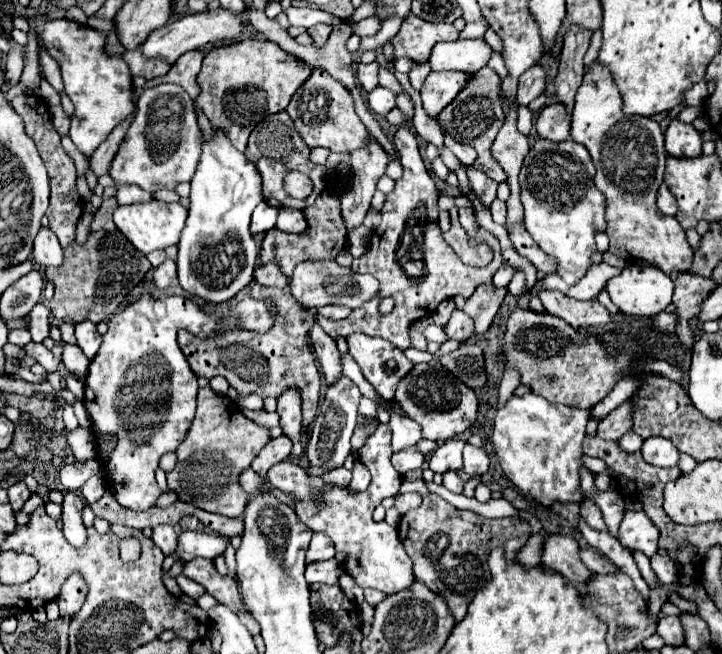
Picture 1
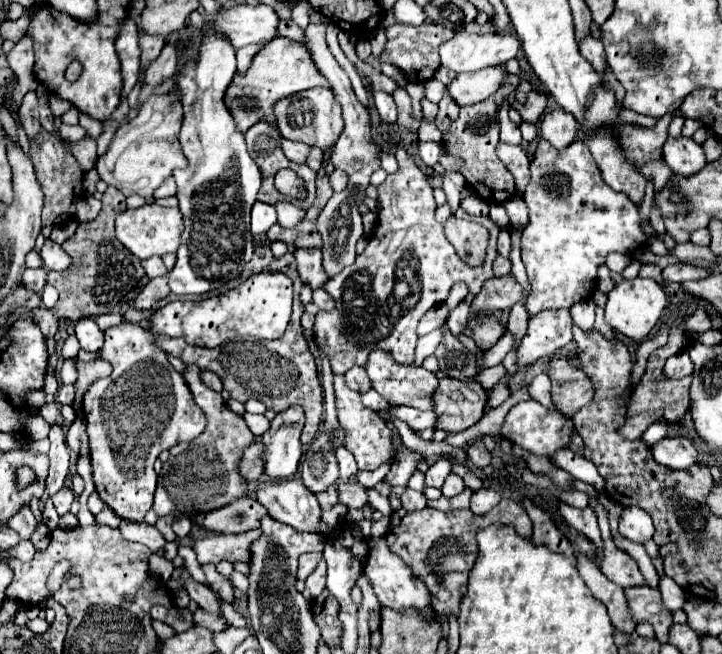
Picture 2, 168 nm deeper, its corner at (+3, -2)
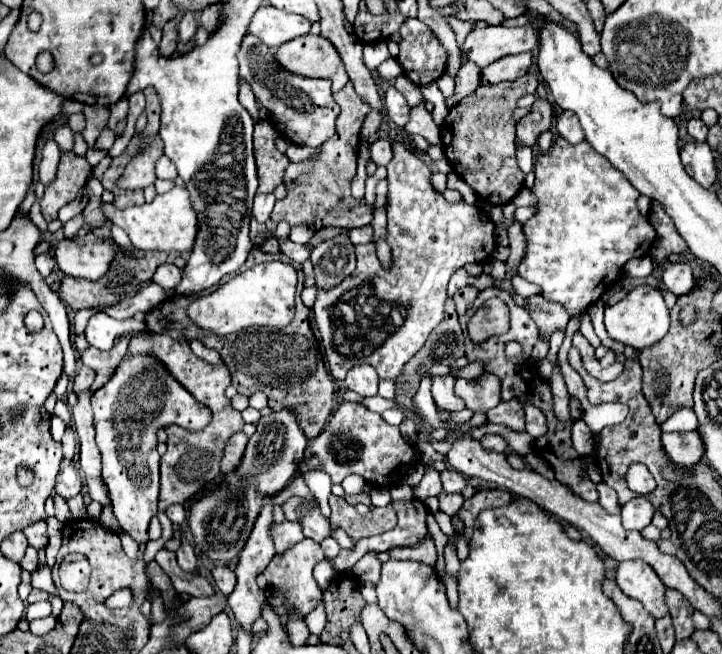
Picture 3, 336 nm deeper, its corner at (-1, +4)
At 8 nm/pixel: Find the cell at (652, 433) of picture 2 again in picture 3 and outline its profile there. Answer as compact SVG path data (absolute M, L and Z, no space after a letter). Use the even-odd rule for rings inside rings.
M680 408L676 410L666 422L660 424L662 432L684 432L684 430L696 430L698 426L698 420L696 420L696 414L694 410L690 408Z

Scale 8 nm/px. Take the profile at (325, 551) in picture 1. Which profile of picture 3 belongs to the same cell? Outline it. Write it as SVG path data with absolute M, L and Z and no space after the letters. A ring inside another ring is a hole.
M304 538L302 542L298 542L298 544L294 544L292 548L288 548L284 554L276 554L276 556L270 560L270 564L268 564L266 570L264 570L264 576L266 576L266 580L268 580L270 586L280 588L282 592L286 592L286 602L290 602L290 604L284 604L284 606L280 606L280 608L274 608L276 614L284 614L284 612L286 612L286 606L298 608L304 616L306 616L310 610L316 608L316 604L318 604L320 598L322 598L322 592L320 592L320 588L318 588L318 584L316 584L316 580L314 580L314 576L312 576L312 568L314 568L322 558L324 558L324 552L322 552L320 544L316 544L316 542L310 540L310 538Z

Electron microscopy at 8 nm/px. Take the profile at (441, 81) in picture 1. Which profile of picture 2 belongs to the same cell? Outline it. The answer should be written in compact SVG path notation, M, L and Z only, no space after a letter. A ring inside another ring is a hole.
M502 66L484 68L478 72L464 72L464 74L458 74L458 78L448 84L448 88L460 106L476 104L492 96L504 84L506 74L508 70Z

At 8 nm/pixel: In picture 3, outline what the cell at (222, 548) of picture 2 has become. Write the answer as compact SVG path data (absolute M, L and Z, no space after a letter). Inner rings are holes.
M274 522L272 530L270 530L270 536L272 536L272 542L274 542L276 554L286 552L290 546L294 546L296 542L300 542L304 538L298 522L282 522L282 524Z

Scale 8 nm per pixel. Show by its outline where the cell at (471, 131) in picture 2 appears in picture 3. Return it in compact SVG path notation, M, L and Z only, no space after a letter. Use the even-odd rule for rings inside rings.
M524 74L514 82L500 82L496 86L480 86L472 96L464 98L460 104L450 108L450 114L444 120L444 126L452 130L450 142L444 142L444 154L452 164L452 170L486 202L490 204L506 204L510 202L524 184L524 172L516 164L516 122L512 120L512 112L516 108L516 100L524 94L534 94L538 80L532 74Z

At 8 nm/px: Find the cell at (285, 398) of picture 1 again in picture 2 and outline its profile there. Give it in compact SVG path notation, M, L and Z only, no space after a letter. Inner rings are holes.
M290 406L278 412L268 432L264 432L264 474L270 480L286 480L296 474L302 458L302 426L304 410L300 406Z

